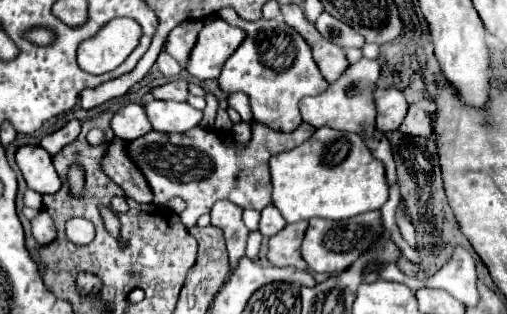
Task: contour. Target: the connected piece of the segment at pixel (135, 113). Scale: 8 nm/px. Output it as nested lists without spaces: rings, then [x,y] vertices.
[[[126,104],[112,118],[112,130],[122,140],[136,140],[152,130],[152,124],[146,116],[144,106]]]

